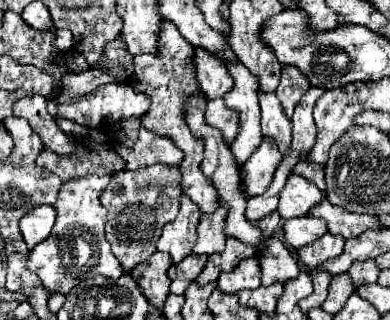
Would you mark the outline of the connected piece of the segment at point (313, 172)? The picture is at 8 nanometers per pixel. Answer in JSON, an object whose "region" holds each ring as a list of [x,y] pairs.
{"region":[[[302,157],[302,161],[298,161],[298,165],[294,167],[294,173],[298,173],[298,175],[306,177],[308,181],[316,183],[322,191],[326,189],[326,183],[324,183],[324,177],[322,177],[324,169],[318,169],[318,165],[310,165],[310,163],[306,163],[306,157]]]}

